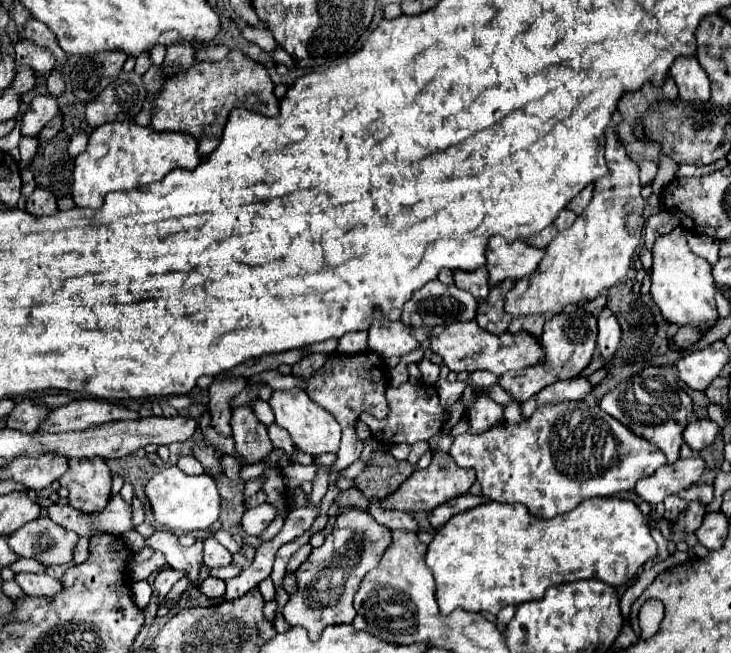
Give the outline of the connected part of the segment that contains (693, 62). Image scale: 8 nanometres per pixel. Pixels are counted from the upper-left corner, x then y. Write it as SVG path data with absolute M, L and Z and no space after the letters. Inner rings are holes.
M679 56L679 60L671 64L669 74L677 82L681 100L709 100L709 78L695 56Z

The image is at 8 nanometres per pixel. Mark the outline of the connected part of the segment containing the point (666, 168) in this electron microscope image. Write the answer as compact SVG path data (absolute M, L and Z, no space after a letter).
M665 154L659 156L659 172L657 172L655 180L653 180L653 192L655 194L661 194L663 188L675 178L675 168L677 168L677 162L675 160L671 160Z

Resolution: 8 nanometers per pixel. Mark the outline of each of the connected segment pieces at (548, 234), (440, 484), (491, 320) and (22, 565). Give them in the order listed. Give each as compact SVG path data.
M549 224L543 232L539 232L539 236L535 236L533 240L527 240L527 244L529 246L535 246L535 248L545 248L553 240L555 234L557 234L557 228L553 224Z
M435 450L431 464L425 470L415 470L413 476L401 484L401 488L395 492L395 496L389 496L383 500L383 508L403 510L403 512L417 512L417 510L431 512L433 508L445 504L447 500L467 494L469 488L473 486L473 482L475 482L475 472L471 468L461 468L455 464L455 460L451 458L449 452Z
M505 280L503 284L497 284L495 288L491 288L491 296L487 296L487 300L477 300L479 308L477 308L477 324L493 334L501 334L507 330L511 316L507 316L507 312L503 310L505 304L505 294L509 292L509 288L513 286L513 280Z
M17 558L15 564L9 566L15 574L19 572L45 572L45 566L39 564L37 560L31 560L31 558Z

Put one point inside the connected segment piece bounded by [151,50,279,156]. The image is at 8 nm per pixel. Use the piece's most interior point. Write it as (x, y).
(206, 92)

